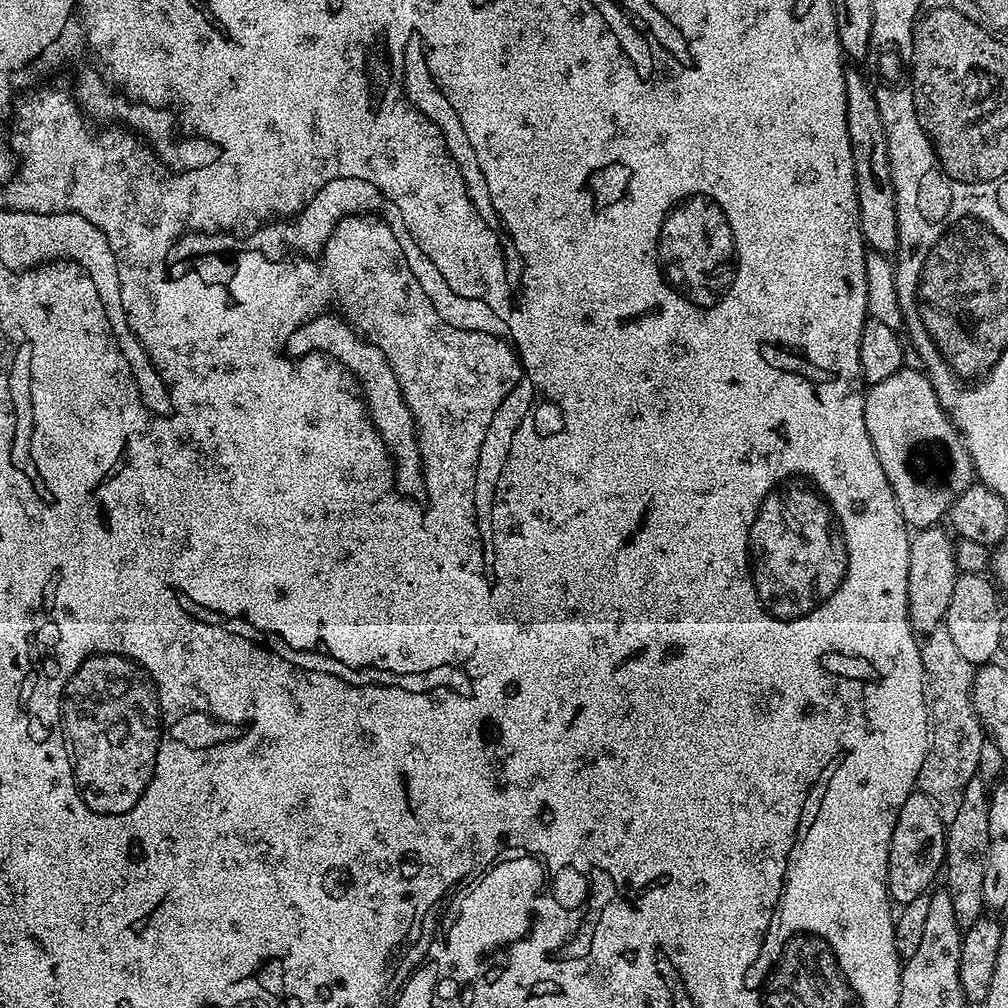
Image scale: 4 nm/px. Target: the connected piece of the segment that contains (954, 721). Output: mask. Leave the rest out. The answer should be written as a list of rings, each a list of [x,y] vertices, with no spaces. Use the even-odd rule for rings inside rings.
[[[936,628],[923,639],[920,645],[920,657],[924,663],[924,687],[928,698],[930,713],[930,739],[928,753],[922,762],[922,770],[916,783],[918,791],[926,794],[945,822],[951,822],[962,806],[966,786],[977,779],[980,771],[978,757],[982,754],[982,742],[986,733],[972,701],[972,683],[976,677],[976,668],[966,662],[950,638],[948,629]]]

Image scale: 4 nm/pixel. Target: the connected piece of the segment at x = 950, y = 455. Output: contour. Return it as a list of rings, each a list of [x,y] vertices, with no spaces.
[[[902,367],[864,394],[866,434],[870,434],[882,470],[886,470],[904,523],[912,530],[939,525],[958,494],[974,483],[972,459],[963,436],[942,410],[927,375],[916,368]]]

